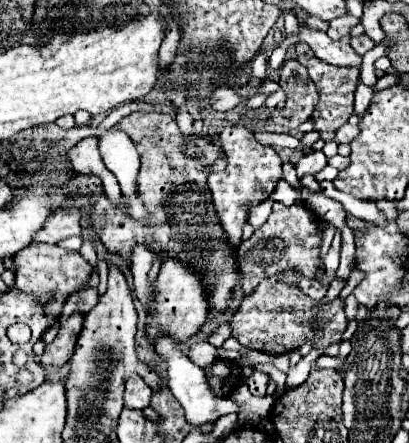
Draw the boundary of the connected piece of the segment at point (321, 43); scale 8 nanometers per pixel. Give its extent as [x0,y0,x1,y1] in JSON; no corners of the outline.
[286,19,362,67]

